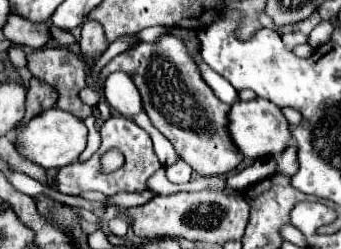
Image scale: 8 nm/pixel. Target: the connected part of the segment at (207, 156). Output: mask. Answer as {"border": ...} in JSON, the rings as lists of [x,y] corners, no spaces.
{"border":[[[162,34],[152,44],[138,42],[136,48],[118,54],[100,70],[100,82],[104,84],[104,80],[116,70],[132,76],[152,126],[172,142],[176,154],[188,162],[196,174],[224,176],[242,162],[242,156],[236,152],[226,130],[226,114],[230,106],[220,102],[210,86],[202,82],[198,68],[194,68],[194,60],[186,46],[178,44],[178,38],[166,38],[166,34]]]}

